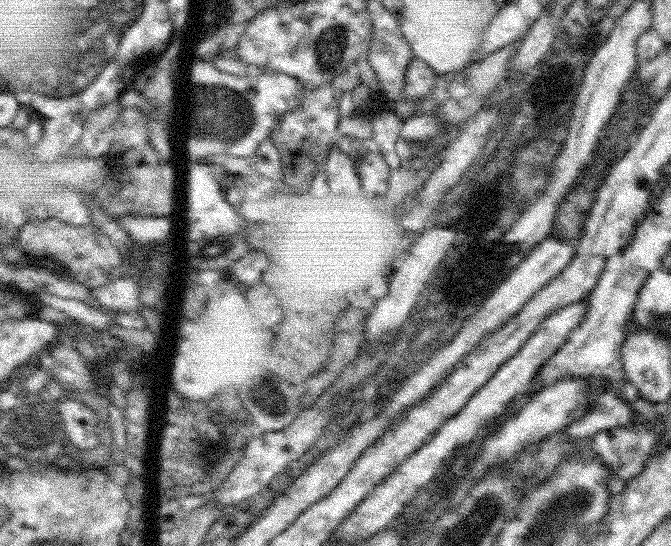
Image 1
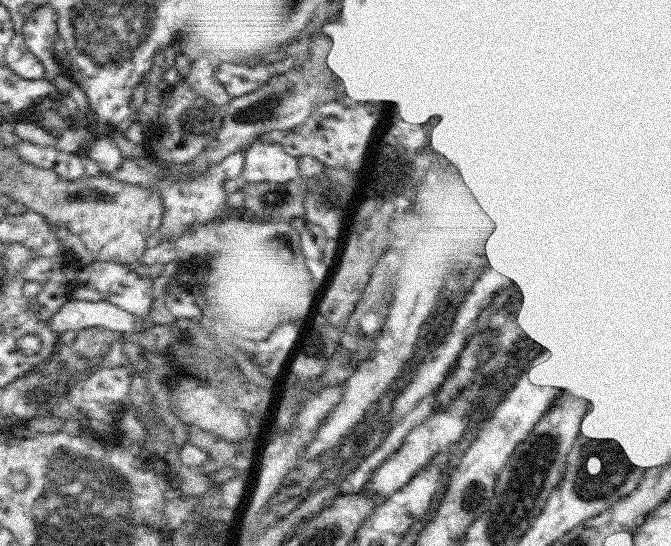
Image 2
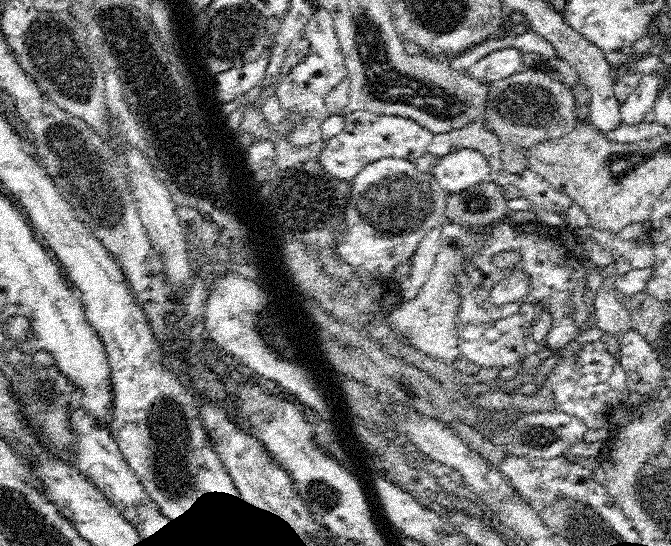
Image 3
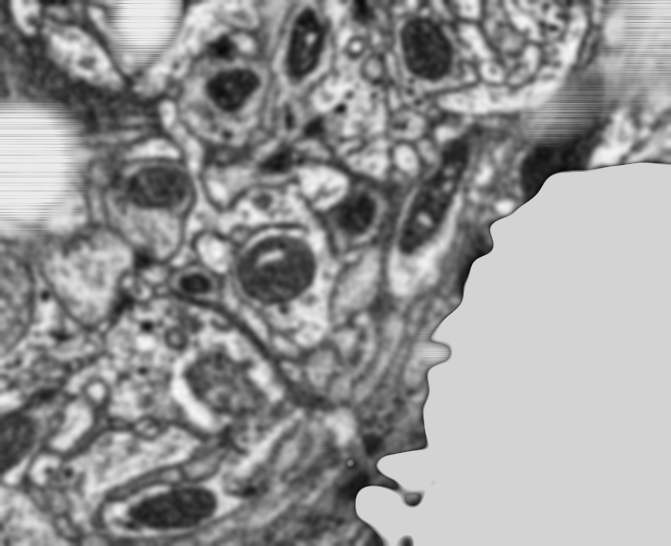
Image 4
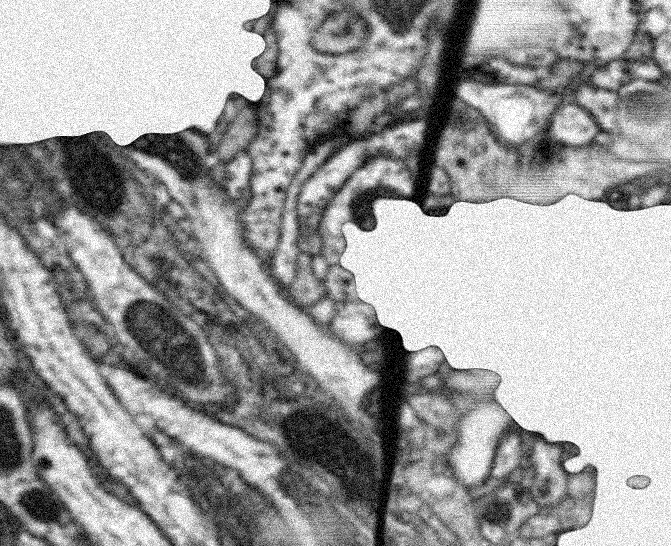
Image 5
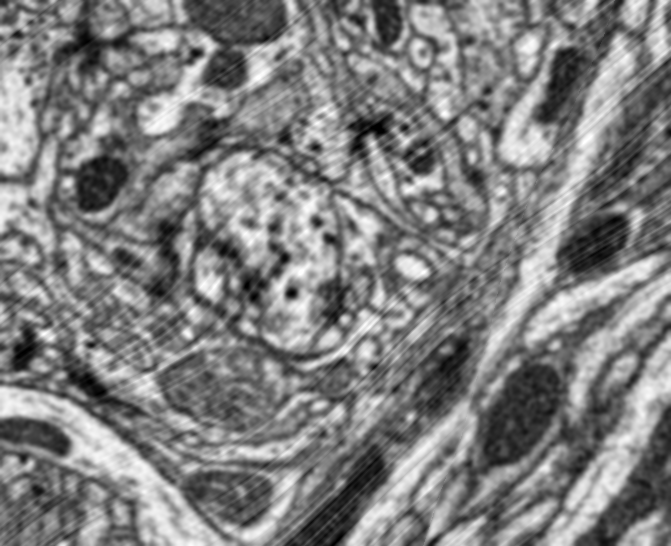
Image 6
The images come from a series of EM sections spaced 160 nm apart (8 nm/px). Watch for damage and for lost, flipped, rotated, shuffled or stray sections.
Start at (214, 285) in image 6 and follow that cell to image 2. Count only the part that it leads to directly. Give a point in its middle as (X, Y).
(266, 162)

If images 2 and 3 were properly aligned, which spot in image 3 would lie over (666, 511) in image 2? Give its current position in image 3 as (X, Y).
(125, 532)

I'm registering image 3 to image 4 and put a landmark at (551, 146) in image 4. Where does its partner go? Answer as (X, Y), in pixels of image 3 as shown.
(170, 115)

